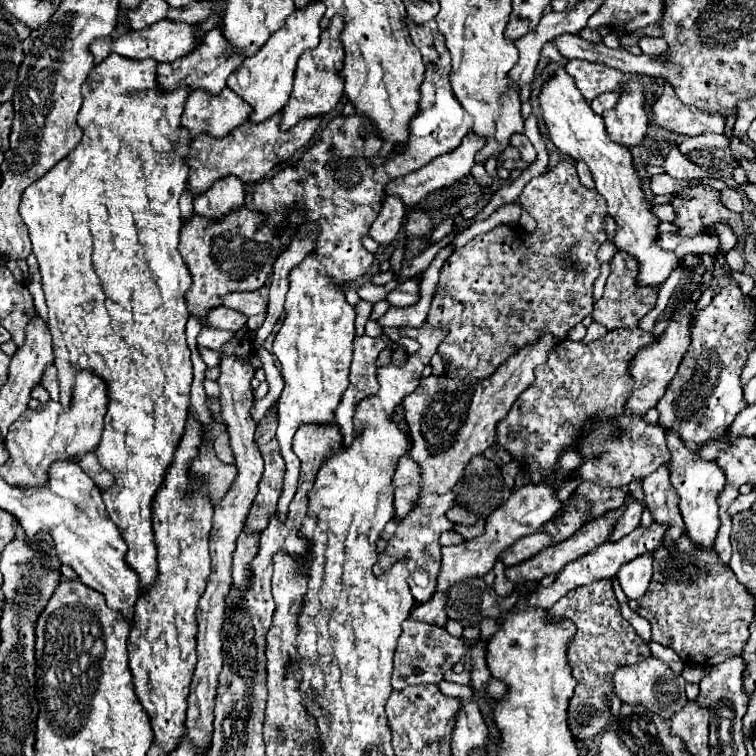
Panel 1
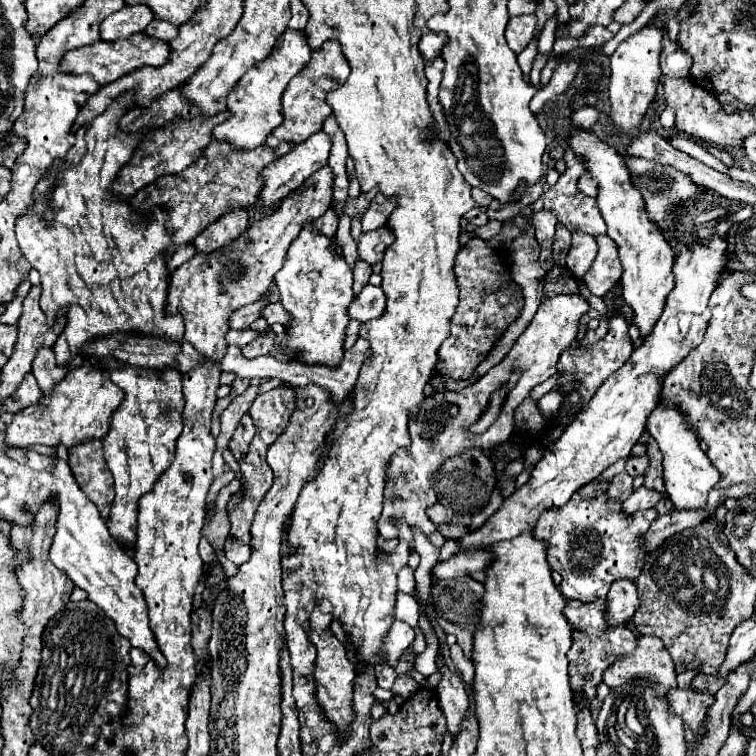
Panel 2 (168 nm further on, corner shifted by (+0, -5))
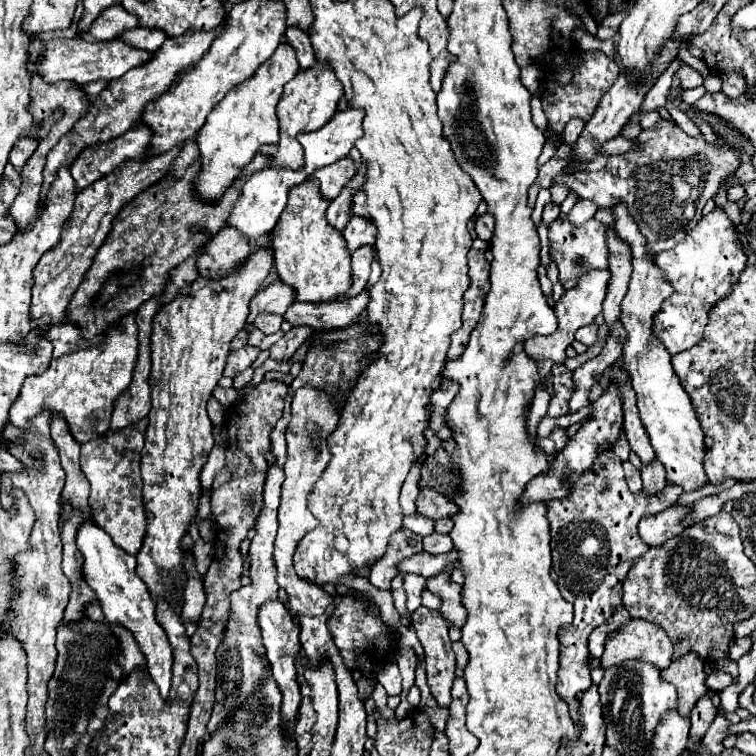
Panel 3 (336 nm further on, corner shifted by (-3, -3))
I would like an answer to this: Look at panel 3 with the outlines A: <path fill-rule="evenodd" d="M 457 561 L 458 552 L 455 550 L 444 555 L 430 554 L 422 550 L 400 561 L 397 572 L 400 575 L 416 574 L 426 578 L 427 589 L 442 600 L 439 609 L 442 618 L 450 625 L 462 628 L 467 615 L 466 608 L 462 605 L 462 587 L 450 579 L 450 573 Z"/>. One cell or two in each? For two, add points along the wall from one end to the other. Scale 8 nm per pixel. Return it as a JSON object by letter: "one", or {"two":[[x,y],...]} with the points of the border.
{"A":{"two":[[453,565],[447,565],[439,573],[432,574],[426,579]]}}

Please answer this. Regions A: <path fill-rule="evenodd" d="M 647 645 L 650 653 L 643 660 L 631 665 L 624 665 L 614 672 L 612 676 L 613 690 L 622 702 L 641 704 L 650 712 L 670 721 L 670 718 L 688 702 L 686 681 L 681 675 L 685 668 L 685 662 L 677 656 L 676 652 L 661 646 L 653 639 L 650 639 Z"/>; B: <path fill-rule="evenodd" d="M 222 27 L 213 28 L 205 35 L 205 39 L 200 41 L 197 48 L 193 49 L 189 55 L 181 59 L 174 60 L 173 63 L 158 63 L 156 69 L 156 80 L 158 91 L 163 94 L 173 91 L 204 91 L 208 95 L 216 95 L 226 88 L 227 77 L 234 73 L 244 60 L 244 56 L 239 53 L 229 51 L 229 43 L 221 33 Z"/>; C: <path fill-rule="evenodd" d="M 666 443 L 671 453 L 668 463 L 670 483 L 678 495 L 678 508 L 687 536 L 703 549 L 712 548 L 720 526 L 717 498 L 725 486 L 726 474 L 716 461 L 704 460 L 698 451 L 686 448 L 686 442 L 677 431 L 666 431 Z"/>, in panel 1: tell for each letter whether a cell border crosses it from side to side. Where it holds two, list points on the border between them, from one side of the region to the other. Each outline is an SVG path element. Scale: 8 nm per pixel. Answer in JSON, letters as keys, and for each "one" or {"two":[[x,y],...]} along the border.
{"A":{"two":[[649,654],[658,657],[680,675]]},"B":"one","C":"one"}

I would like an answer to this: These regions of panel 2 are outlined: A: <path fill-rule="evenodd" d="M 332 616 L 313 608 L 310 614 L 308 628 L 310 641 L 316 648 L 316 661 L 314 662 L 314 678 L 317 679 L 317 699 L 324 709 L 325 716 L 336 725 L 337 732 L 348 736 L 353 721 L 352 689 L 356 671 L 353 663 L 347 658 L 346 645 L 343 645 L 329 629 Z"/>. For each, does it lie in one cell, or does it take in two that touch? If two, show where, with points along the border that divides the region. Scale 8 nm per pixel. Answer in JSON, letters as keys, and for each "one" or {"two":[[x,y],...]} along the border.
{"A":"one"}

